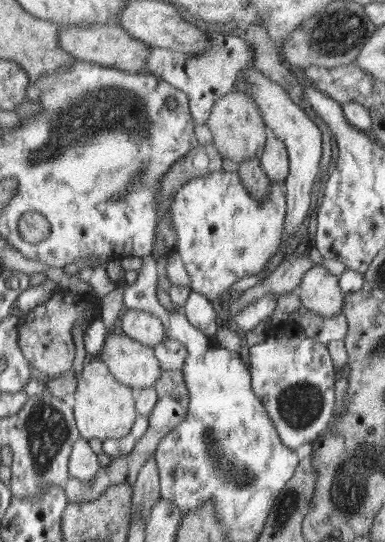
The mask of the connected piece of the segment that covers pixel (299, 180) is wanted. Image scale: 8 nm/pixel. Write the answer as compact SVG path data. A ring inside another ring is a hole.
M252 66L243 72L243 77L246 78L246 82L252 84L248 94L254 97L259 106L265 125L268 126L270 132L275 134L274 138L284 142L286 152L288 152L289 174L284 184L287 196L287 228L284 230L282 238L286 244L298 232L306 212L312 206L310 188L314 186L312 182L318 176L320 161L322 161L322 133L318 125L314 124L314 121L288 98L288 93L280 84L270 80Z

